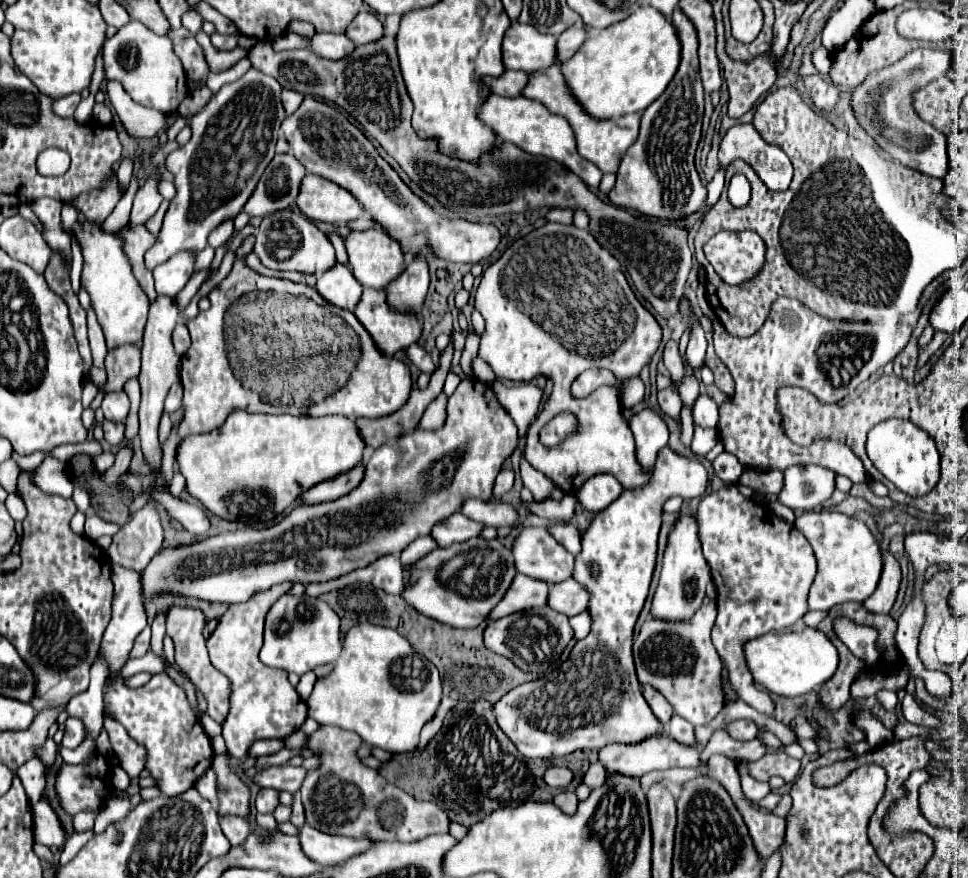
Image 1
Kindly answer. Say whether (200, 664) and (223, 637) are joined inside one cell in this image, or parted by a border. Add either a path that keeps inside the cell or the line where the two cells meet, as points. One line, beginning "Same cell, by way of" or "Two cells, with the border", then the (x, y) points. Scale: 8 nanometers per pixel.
Two cells, with the border (206, 639), (206, 647), (211, 663), (219, 672), (225, 674), (231, 682), (229, 714), (222, 725)

